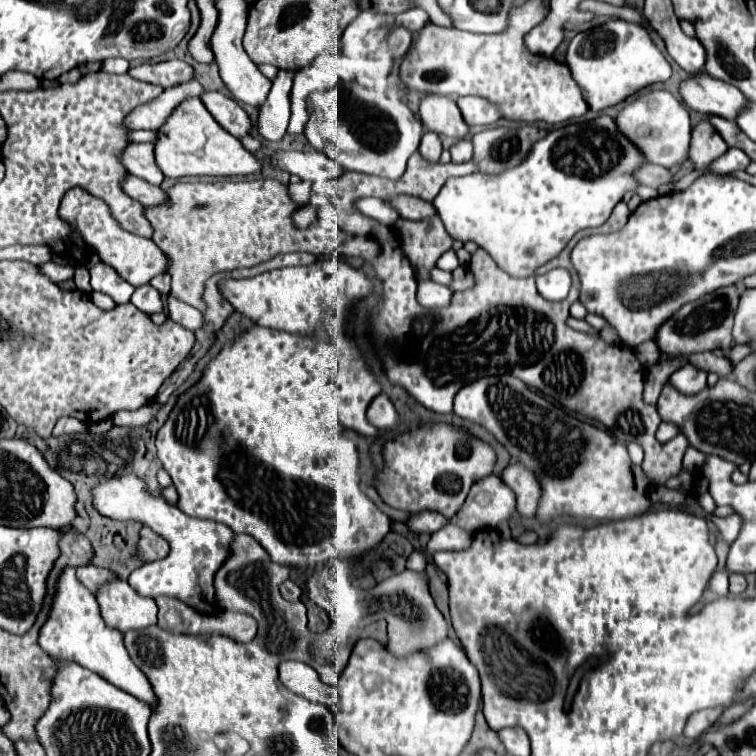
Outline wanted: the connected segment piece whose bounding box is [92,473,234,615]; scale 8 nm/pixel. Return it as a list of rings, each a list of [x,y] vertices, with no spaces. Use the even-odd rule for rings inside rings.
[[[136,473],[96,483],[92,487],[92,503],[100,515],[110,517],[114,521],[138,521],[142,525],[148,525],[154,533],[158,533],[170,543],[170,555],[166,559],[162,559],[160,563],[142,565],[140,569],[132,571],[132,589],[146,597],[172,595],[208,615],[218,611],[214,599],[214,575],[228,557],[230,541],[234,537],[230,527],[216,521],[200,521],[182,513],[176,505],[170,505],[160,493],[152,493],[146,481]],[[100,495],[108,495],[108,499],[102,501]]]

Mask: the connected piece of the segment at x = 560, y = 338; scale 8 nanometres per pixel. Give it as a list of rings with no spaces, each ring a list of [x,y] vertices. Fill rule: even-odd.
[[[416,151],[416,155],[408,159],[406,173],[400,179],[392,181],[378,175],[346,171],[338,179],[326,181],[322,186],[312,186],[314,193],[325,195],[318,205],[312,205],[319,219],[321,206],[334,204],[340,213],[341,229],[360,235],[374,235],[380,243],[380,253],[372,265],[376,275],[384,281],[384,299],[372,317],[372,333],[380,335],[380,349],[384,351],[388,379],[404,387],[426,409],[434,413],[452,413],[452,399],[466,383],[486,375],[514,375],[528,387],[560,399],[566,409],[600,421],[620,443],[636,441],[642,445],[646,455],[644,475],[652,485],[664,485],[680,473],[688,441],[684,437],[676,437],[676,441],[668,443],[656,441],[654,433],[662,419],[656,409],[642,401],[642,363],[630,347],[608,345],[566,325],[568,307],[580,295],[580,279],[576,271],[572,273],[570,295],[560,303],[552,303],[540,297],[534,277],[512,279],[496,267],[494,259],[484,249],[478,249],[470,261],[470,269],[476,275],[476,287],[472,291],[454,293],[452,305],[444,307],[442,315],[438,315],[438,311],[426,309],[416,301],[416,275],[400,251],[394,229],[364,217],[354,207],[358,197],[388,199],[398,193],[434,201],[446,179],[468,173],[476,173],[476,165],[472,161],[460,165],[428,163]],[[546,369],[552,371],[552,379],[544,377]]]

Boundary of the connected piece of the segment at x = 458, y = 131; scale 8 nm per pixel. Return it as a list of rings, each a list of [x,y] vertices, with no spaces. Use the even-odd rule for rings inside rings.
[[[426,95],[420,101],[420,121],[428,131],[446,135],[452,139],[464,139],[468,135],[468,125],[462,121],[460,111],[454,101],[440,95]]]

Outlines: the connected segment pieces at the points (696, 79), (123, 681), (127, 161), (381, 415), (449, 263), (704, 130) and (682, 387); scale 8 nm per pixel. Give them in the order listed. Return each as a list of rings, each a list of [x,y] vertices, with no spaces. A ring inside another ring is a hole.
[[[706,71],[700,75],[688,75],[688,79],[680,83],[678,91],[690,109],[706,115],[720,115],[730,121],[736,119],[746,101],[746,97],[736,87],[710,77]]]
[[[64,567],[64,571],[58,577],[52,609],[38,635],[40,647],[52,657],[62,657],[84,665],[86,669],[98,673],[112,685],[120,687],[126,693],[132,693],[134,697],[146,701],[152,707],[152,703],[156,703],[156,697],[152,695],[152,685],[148,683],[144,673],[134,667],[124,647],[122,633],[112,627],[106,627],[94,595],[76,579],[74,573],[74,567]]]
[[[130,143],[122,149],[118,159],[130,175],[146,179],[152,185],[160,185],[164,181],[160,171],[156,171],[152,143]]]
[[[380,393],[376,399],[372,399],[372,403],[366,411],[366,419],[376,429],[392,429],[396,425],[398,413],[386,393]]]
[[[450,249],[450,251],[446,251],[446,253],[438,259],[438,267],[440,267],[440,269],[444,269],[444,271],[454,271],[458,265],[460,265],[460,263],[458,263],[456,253],[454,253],[454,250],[452,249]]]
[[[708,119],[700,121],[692,129],[692,147],[690,147],[690,159],[696,163],[696,169],[708,167],[716,157],[724,155],[728,149],[726,141],[720,137],[720,133],[710,125]]]
[[[686,363],[670,375],[670,383],[684,395],[696,395],[706,387],[706,373],[692,363]]]

